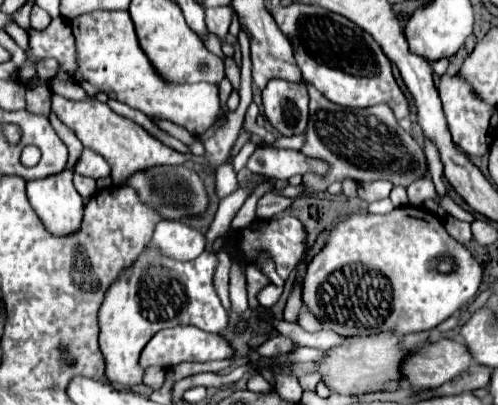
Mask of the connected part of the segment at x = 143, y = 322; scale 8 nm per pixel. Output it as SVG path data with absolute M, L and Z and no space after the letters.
M145 247L133 267L109 285L99 309L99 347L105 355L105 377L111 383L137 385L143 381L143 369L137 367L139 353L159 329L171 325L193 325L209 333L227 329L227 311L213 287L215 267L217 257L209 251L189 263L177 263L175 259L153 259Z

